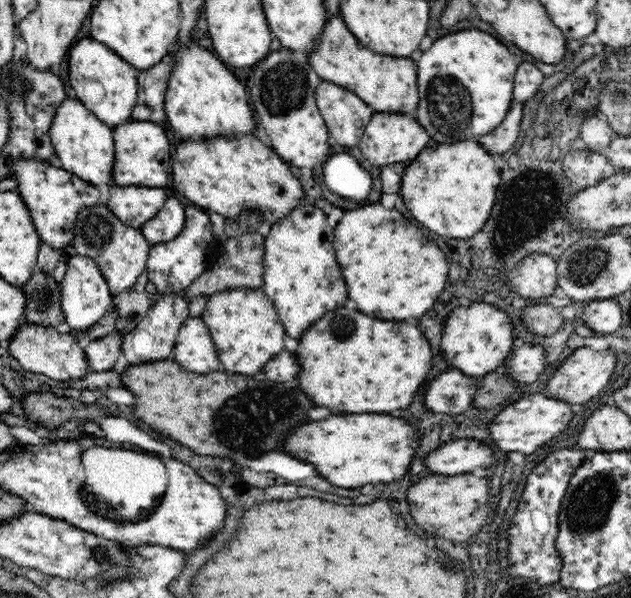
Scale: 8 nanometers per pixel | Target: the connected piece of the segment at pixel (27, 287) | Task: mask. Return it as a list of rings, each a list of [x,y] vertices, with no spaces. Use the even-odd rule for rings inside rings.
[[[35,267],[35,271],[31,275],[31,279],[20,287],[25,297],[24,319],[33,324],[54,328],[61,321],[64,321],[61,304],[61,285],[55,281],[52,273],[45,273],[38,267]]]

